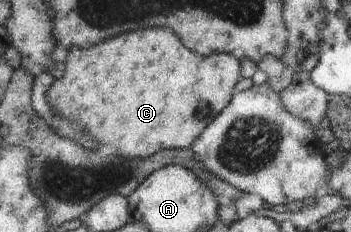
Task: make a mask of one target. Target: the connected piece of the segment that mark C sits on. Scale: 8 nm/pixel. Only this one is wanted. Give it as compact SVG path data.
M149 27L149 29L139 29L139 31L131 31L131 33L123 33L111 39L94 44L85 48L71 48L67 51L68 57L65 62L65 75L55 81L47 94L47 101L55 110L55 119L60 119L61 116L69 117L69 119L77 119L83 125L83 131L89 137L93 137L97 143L101 145L113 145L117 147L117 153L123 157L135 157L144 159L150 157L161 149L182 148L188 149L191 143L199 136L199 133L210 123L226 106L230 103L233 87L241 80L240 56L232 53L231 55L221 53L211 53L209 57L201 57L191 53L189 49L185 49L181 45L181 41L175 37L175 33L167 27Z

